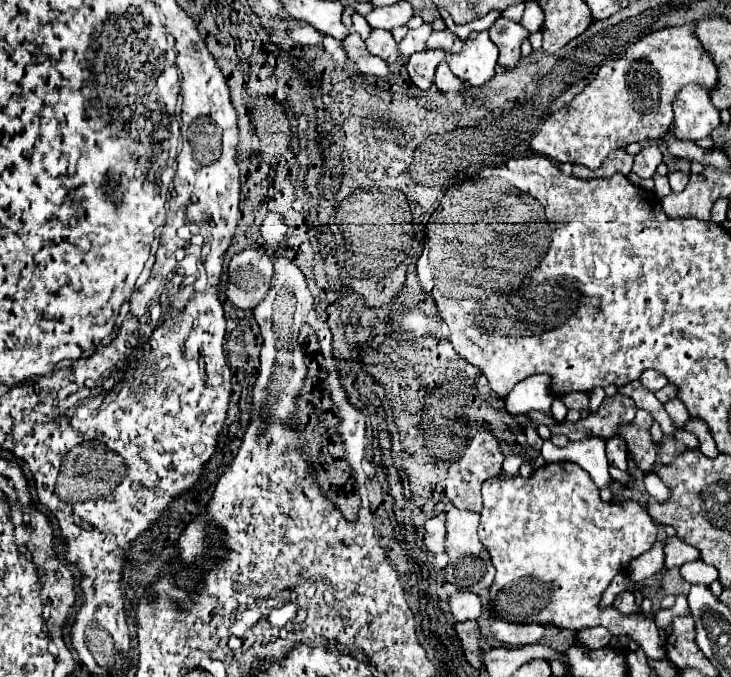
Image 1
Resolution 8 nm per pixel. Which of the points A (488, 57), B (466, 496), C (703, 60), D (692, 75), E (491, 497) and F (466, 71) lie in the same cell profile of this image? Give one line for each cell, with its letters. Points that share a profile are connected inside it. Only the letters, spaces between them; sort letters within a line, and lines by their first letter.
A F
B
C D
E

